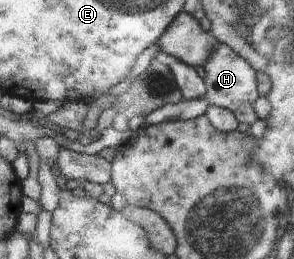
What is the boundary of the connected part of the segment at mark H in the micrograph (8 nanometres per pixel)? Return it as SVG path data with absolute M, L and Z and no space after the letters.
M216 41L210 60L200 69L206 86L206 100L211 105L232 111L241 124L251 126L257 120L253 102L259 97L257 92L257 73L241 56L233 52L225 43Z

